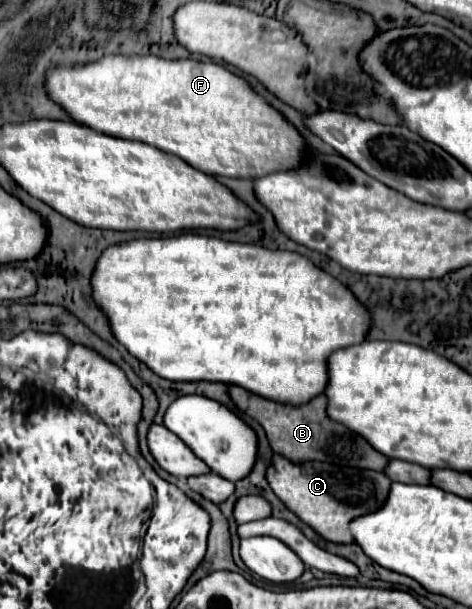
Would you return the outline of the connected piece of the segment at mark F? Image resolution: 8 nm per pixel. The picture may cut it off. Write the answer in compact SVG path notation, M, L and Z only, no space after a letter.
M105 55L103 59L97 59L95 63L85 63L83 67L51 67L51 71L47 71L47 95L51 95L51 99L55 99L55 103L59 103L59 107L63 107L63 111L67 111L67 115L77 121L83 123L95 131L113 135L113 137L121 137L121 139L135 139L135 141L143 141L149 143L165 153L177 155L181 159L185 159L189 165L193 165L195 169L207 173L207 175L225 175L225 177L241 177L241 179L253 179L253 177L263 177L281 169L289 169L295 167L295 163L301 163L301 155L303 155L303 147L307 145L303 141L303 137L297 133L297 129L287 123L283 119L283 115L279 111L275 111L273 107L269 107L259 95L255 95L251 91L251 87L237 75L233 75L231 71L227 71L223 65L217 63L203 63L203 61L193 61L193 59L163 59L163 57L155 57L155 55Z

